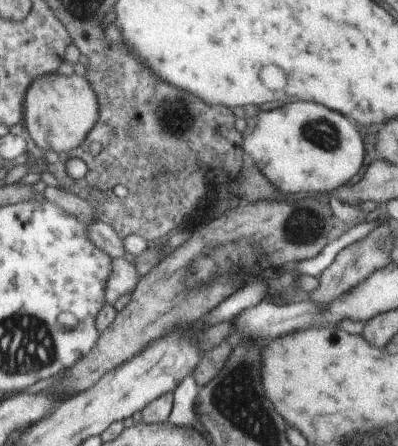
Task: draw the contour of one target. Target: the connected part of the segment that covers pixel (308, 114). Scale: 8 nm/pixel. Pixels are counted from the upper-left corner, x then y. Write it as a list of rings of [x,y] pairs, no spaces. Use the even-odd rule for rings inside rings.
[[[295,102],[245,120],[243,152],[277,188],[292,197],[333,192],[361,168],[363,142],[349,118],[315,104]]]

